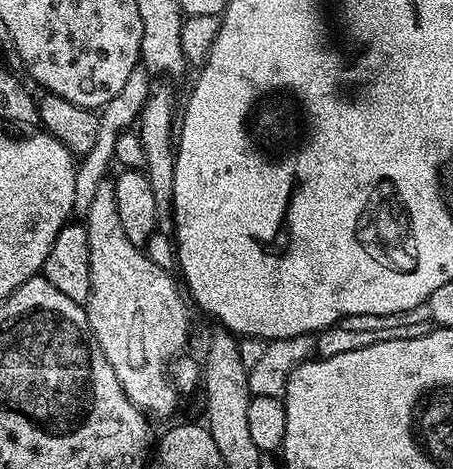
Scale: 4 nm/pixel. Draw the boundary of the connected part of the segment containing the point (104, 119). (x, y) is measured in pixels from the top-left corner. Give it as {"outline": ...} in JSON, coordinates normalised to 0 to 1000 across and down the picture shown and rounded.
{"outline":[[[307,132],[300,145],[291,145],[291,156],[283,162],[283,173],[274,179],[265,196],[252,205],[234,226],[223,228],[216,256],[212,311],[205,313],[199,324],[185,328],[170,352],[172,362],[168,371],[166,416],[161,420],[166,458],[185,461],[190,456],[194,443],[201,441],[205,420],[212,418],[212,405],[219,401],[219,392],[236,382],[236,375],[241,373],[236,371],[238,358],[243,350],[249,352],[249,345],[254,343],[252,328],[258,296],[269,281],[280,279],[287,271],[298,267],[307,245],[313,241],[316,226],[325,217],[325,205],[331,203],[336,190],[331,173],[336,175],[336,162],[329,149]]]}

